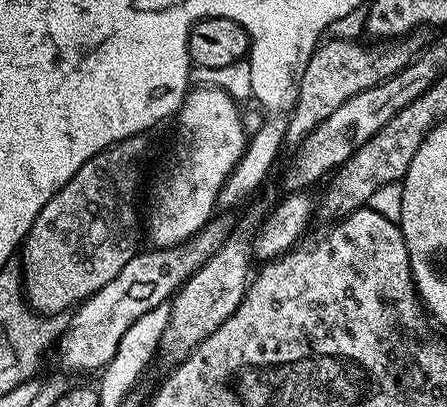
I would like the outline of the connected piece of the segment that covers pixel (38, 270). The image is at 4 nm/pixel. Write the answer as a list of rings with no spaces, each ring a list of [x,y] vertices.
[[[144,135],[127,137],[107,145],[98,155],[82,163],[74,179],[38,211],[18,253],[18,262],[24,268],[24,293],[38,312],[60,313],[79,306],[87,297],[106,287],[106,283],[136,256],[136,244],[142,241],[142,221],[136,218],[136,192],[140,189],[140,160],[148,153],[148,139]]]

